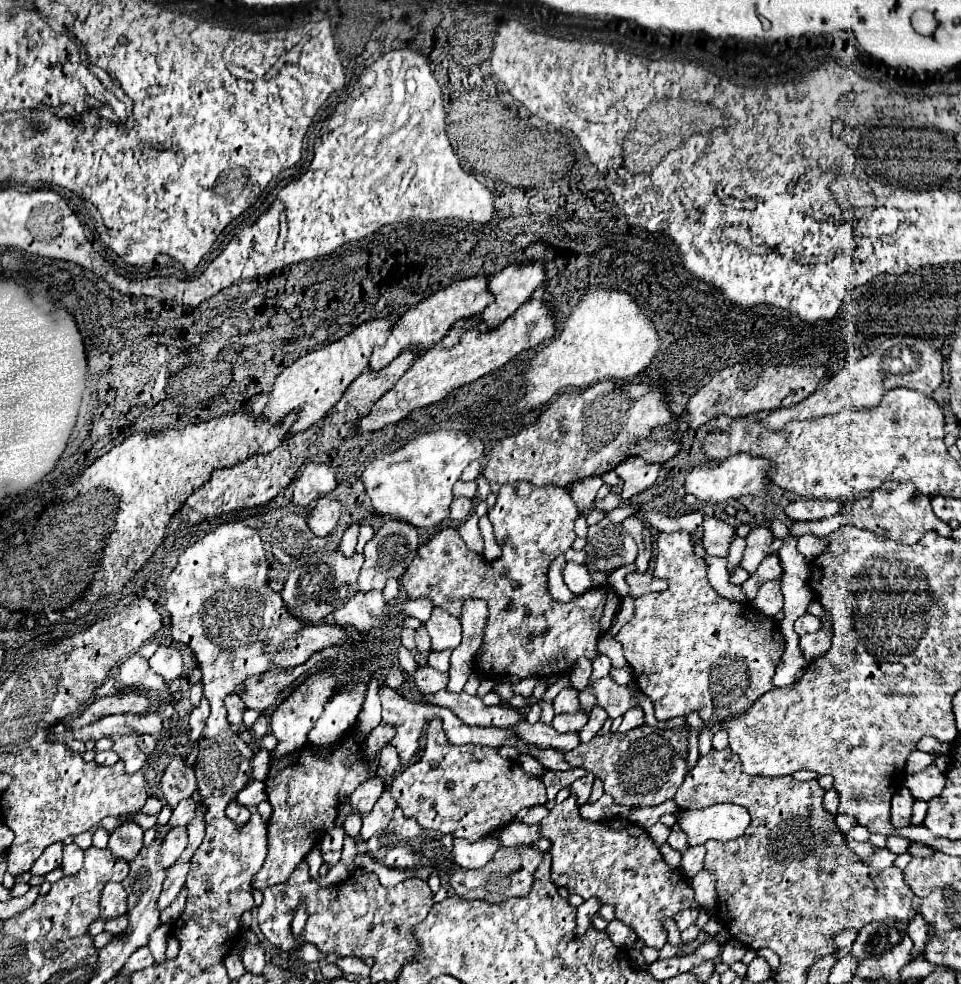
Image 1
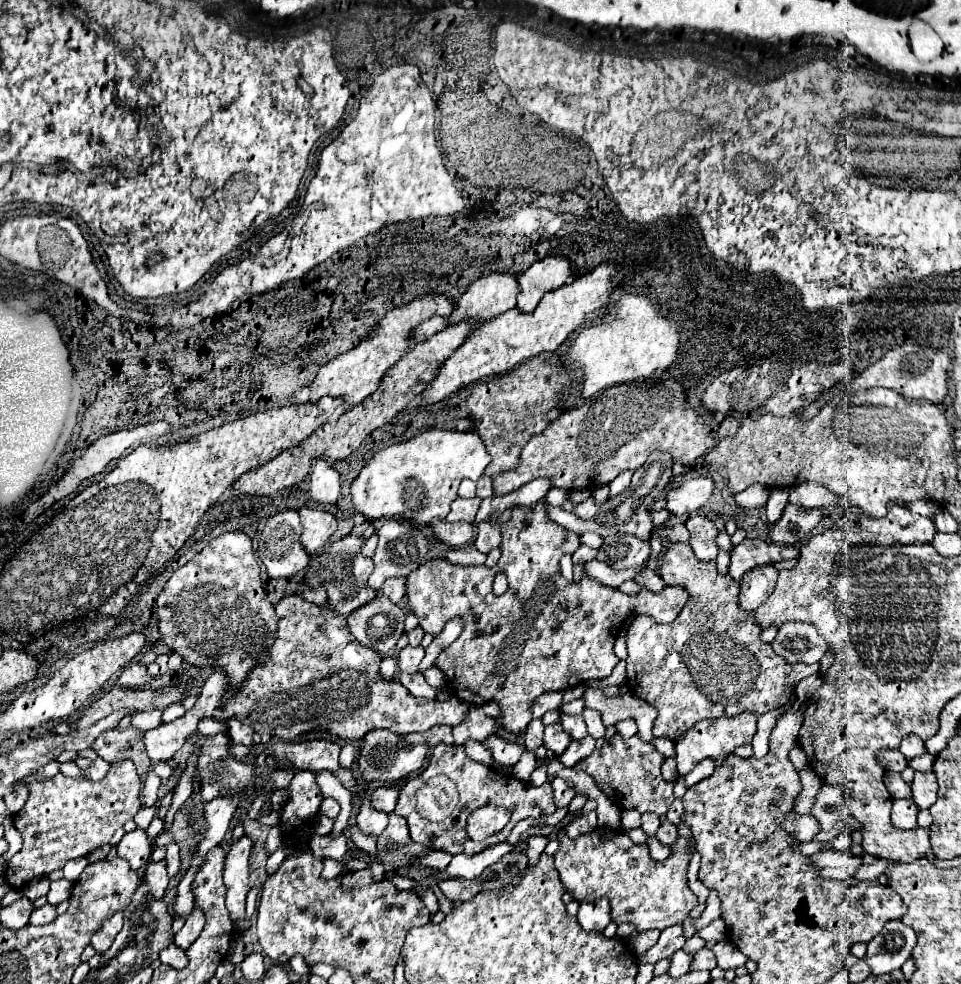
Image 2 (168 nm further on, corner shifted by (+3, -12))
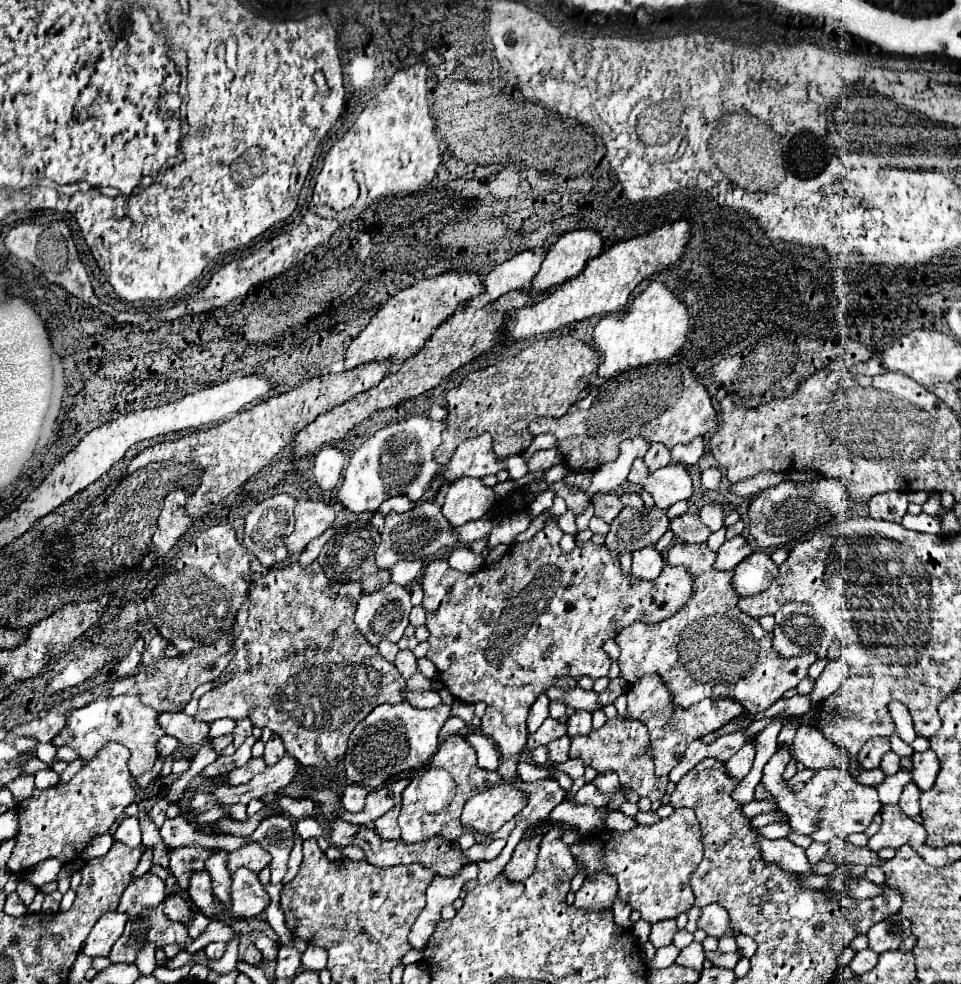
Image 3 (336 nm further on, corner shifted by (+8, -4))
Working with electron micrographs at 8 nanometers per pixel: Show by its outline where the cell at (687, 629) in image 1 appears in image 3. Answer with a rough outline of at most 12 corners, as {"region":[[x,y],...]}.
{"region":[[707,543],[667,565],[695,577],[673,617],[615,637],[621,677],[657,673],[675,707],[769,709],[815,653],[785,659],[737,609]]}

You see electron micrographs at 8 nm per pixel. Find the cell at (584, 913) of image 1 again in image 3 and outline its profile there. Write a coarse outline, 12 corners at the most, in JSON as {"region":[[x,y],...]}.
{"region":[[599,873],[575,893],[575,907],[599,911],[611,907],[617,881]]}

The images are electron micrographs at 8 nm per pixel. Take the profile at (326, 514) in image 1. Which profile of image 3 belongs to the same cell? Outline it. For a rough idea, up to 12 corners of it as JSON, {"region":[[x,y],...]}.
{"region":[[323,501],[295,505],[295,529],[285,539],[301,553],[335,521]]}

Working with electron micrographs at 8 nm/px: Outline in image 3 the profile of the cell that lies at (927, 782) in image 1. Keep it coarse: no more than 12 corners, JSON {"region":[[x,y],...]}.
{"region":[[931,749],[913,755],[915,785],[933,787],[939,759]]}

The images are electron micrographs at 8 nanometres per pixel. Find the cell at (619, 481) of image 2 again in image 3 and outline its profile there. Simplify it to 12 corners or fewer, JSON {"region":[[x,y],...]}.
{"region":[[635,459],[627,477],[649,491],[659,509],[687,501],[691,475],[667,465],[647,475]]}

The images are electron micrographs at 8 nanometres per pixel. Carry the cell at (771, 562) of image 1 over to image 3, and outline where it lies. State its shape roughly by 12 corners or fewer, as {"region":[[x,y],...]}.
{"region":[[751,553],[735,567],[733,587],[741,597],[765,591],[777,565]]}

